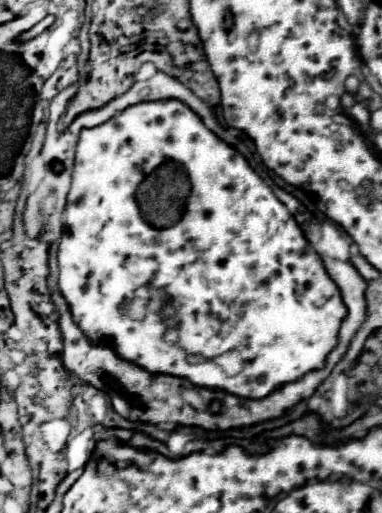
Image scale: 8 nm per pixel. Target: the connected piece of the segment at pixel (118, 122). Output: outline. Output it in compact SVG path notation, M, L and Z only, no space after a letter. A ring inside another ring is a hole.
M180 100L142 102L142 104L122 110L118 116L110 118L108 122L100 126L86 128L80 132L80 142L76 148L76 164L74 164L74 174L72 174L72 188L70 188L68 204L64 210L64 234L62 234L60 248L58 248L58 266L60 266L58 286L70 304L72 318L92 342L110 340L112 348L122 358L142 366L148 372L184 376L194 386L220 388L220 390L226 390L242 398L264 398L272 390L280 388L282 384L294 382L310 370L322 368L326 362L326 354L338 342L338 328L346 316L346 306L342 304L336 284L330 280L330 276L326 276L320 256L312 250L310 242L304 238L294 216L274 196L274 192L262 182L262 178L248 166L246 158L238 150L228 146L224 140L220 140L214 132L210 132L204 126L204 122ZM168 160L174 160L174 168L176 168L172 190L178 196L178 202L174 196L172 198L174 206L170 212L172 218L148 218L144 216L144 210L140 208L136 200L136 190L154 168L158 168L160 164ZM152 286L158 288L158 292L162 294L162 302L156 302L150 310L148 306L144 308L140 300L134 300L134 298L146 298L146 290ZM228 350L238 350L244 360L244 370L238 372L236 376L228 376L218 364L214 364L214 360L222 352L228 352Z

